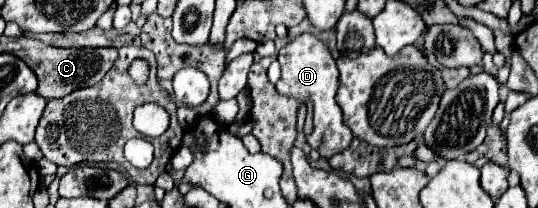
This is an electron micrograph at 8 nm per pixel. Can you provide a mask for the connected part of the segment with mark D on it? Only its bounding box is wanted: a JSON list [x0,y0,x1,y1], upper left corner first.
[275,34,353,160]

